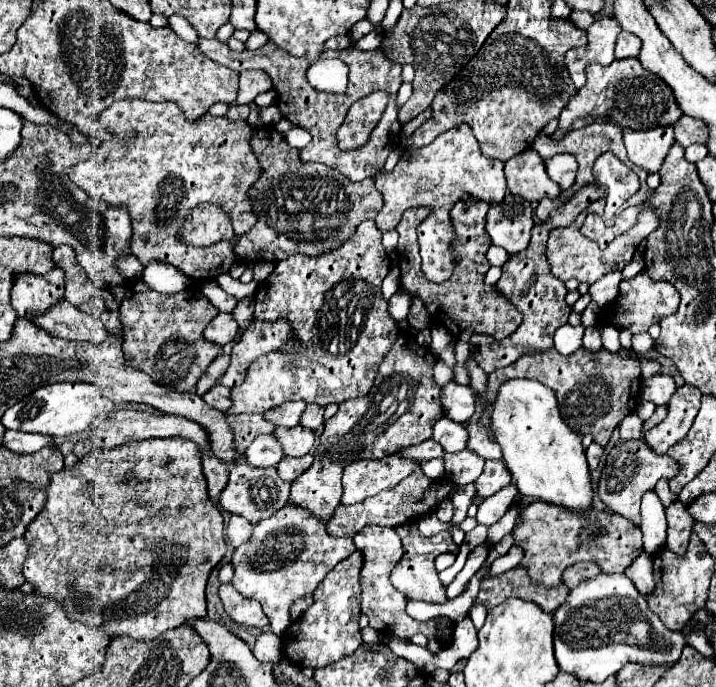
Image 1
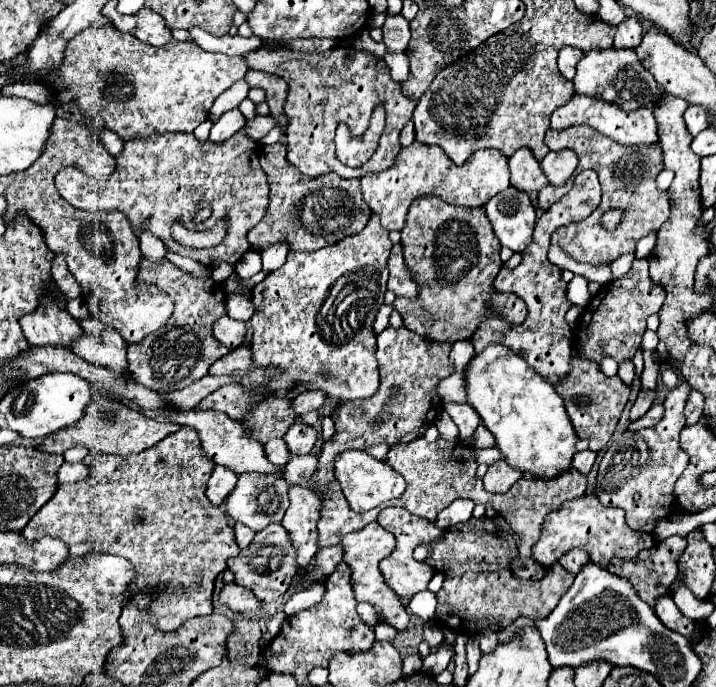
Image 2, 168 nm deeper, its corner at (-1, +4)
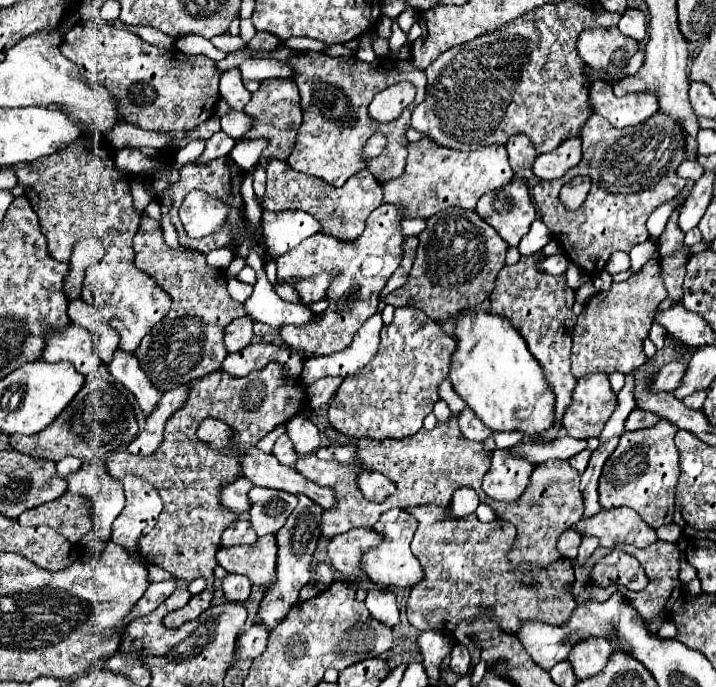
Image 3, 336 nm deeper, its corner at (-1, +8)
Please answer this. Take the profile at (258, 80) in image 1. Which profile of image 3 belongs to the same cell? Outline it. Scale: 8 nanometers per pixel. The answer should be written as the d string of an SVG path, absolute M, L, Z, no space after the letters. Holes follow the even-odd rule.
M264 79L260 83L260 89L256 93L252 93L252 101L244 107L244 113L248 113L254 119L254 127L252 127L252 131L248 131L246 137L250 137L250 139L268 137L270 139L266 151L260 155L260 165L266 167L266 161L270 157L278 157L278 159L286 161L286 157L290 155L296 131L302 123L300 95L298 95L296 83L292 79Z

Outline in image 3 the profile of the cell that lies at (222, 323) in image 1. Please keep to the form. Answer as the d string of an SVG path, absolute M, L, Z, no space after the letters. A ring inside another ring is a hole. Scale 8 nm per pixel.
M250 317L234 319L234 321L224 329L224 343L226 343L228 353L238 351L238 349L250 345L252 337L254 337L254 335L252 335L252 319L250 319Z

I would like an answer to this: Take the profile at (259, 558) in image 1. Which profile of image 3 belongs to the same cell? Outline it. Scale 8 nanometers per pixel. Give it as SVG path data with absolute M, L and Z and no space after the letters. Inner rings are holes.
M274 535L258 537L252 545L220 547L218 565L228 573L246 575L252 583L270 587L276 581L278 545Z

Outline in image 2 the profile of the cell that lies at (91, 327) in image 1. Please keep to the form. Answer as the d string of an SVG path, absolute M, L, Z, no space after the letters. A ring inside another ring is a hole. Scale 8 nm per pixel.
M106 329L102 341L94 339L90 333L84 333L78 341L74 341L74 353L94 365L102 365L106 369L114 369L118 373L130 373L126 359L126 343L120 333L114 329Z

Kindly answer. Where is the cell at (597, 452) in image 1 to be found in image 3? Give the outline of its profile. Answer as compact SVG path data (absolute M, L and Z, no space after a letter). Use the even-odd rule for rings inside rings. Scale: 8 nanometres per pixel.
M584 449L584 451L576 453L574 457L570 457L568 463L570 463L578 473L584 473L584 469L586 469L586 465L588 465L588 459L590 459L590 451Z

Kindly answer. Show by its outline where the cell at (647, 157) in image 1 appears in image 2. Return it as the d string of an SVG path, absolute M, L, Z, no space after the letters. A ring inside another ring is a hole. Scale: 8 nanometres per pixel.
M574 95L566 105L558 107L552 113L552 129L560 131L572 125L590 125L592 129L600 131L602 135L614 139L616 143L622 145L640 145L640 143L656 143L658 141L658 127L656 127L656 119L652 115L652 109L642 107L638 111L630 111L626 113L624 109L620 109L618 105L610 103L610 101L602 101L596 97L584 97L584 95Z

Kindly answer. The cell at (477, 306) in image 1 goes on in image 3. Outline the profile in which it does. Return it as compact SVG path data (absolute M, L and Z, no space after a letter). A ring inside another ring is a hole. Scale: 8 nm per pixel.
M448 207L442 209L440 213L436 213L434 217L426 219L426 229L418 235L418 249L416 249L416 259L410 271L408 281L392 291L390 295L386 295L384 303L392 305L392 307L410 307L410 309L420 309L424 311L432 321L436 323L444 323L448 319L458 317L462 311L466 309L474 309L478 307L482 301L488 299L490 291L494 289L494 279L498 275L498 271L504 267L504 257L506 257L506 241L492 229L492 225L486 225L486 221L470 209L462 209L462 207Z

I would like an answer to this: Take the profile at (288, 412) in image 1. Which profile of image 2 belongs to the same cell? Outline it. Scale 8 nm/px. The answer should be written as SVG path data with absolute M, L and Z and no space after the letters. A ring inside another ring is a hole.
M306 391L306 393L300 393L294 401L292 401L292 407L298 415L306 413L306 411L314 411L314 409L320 409L322 403L326 401L326 393L322 391Z

